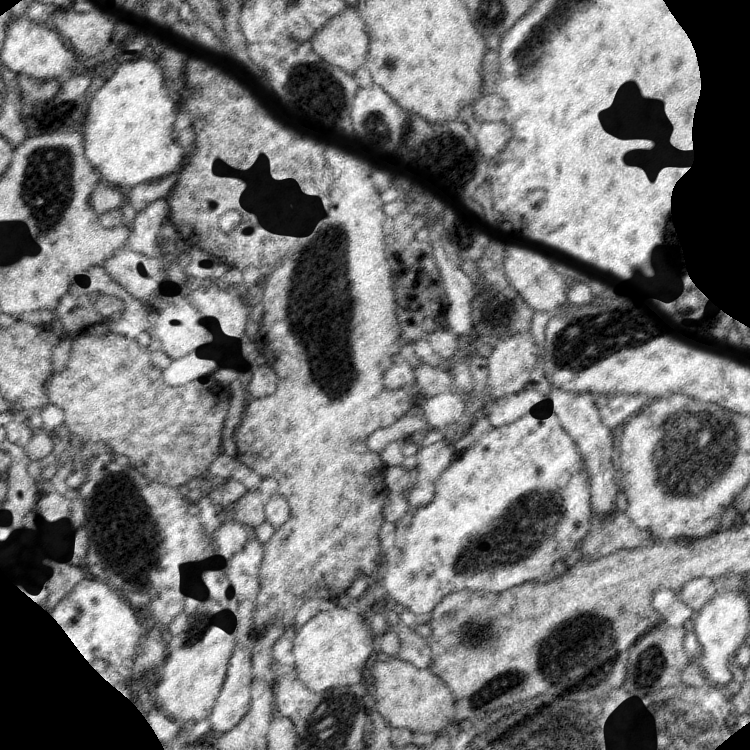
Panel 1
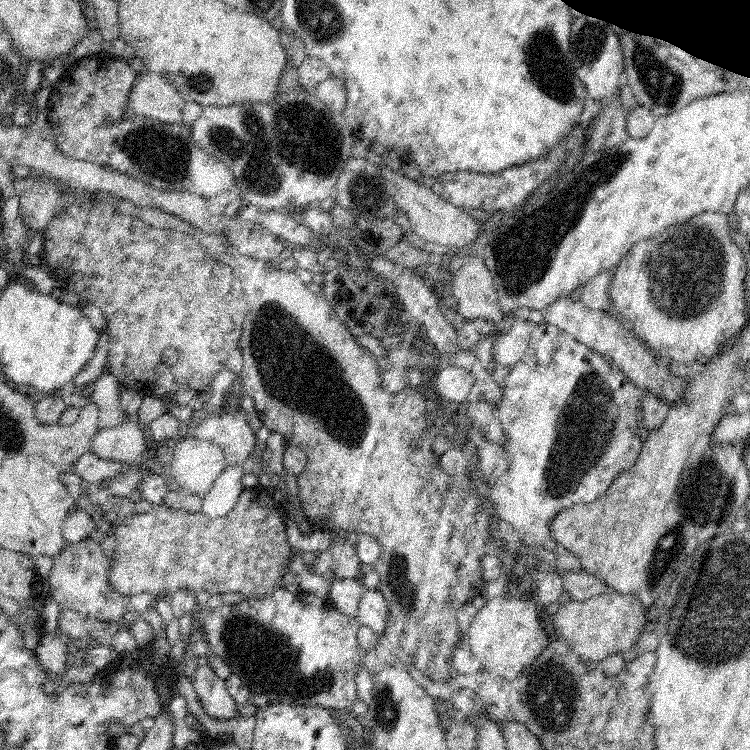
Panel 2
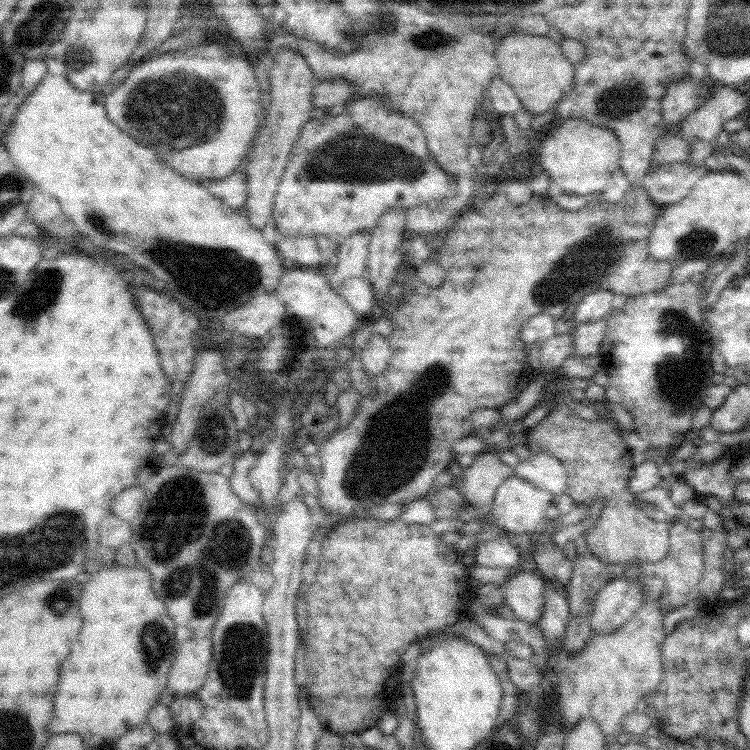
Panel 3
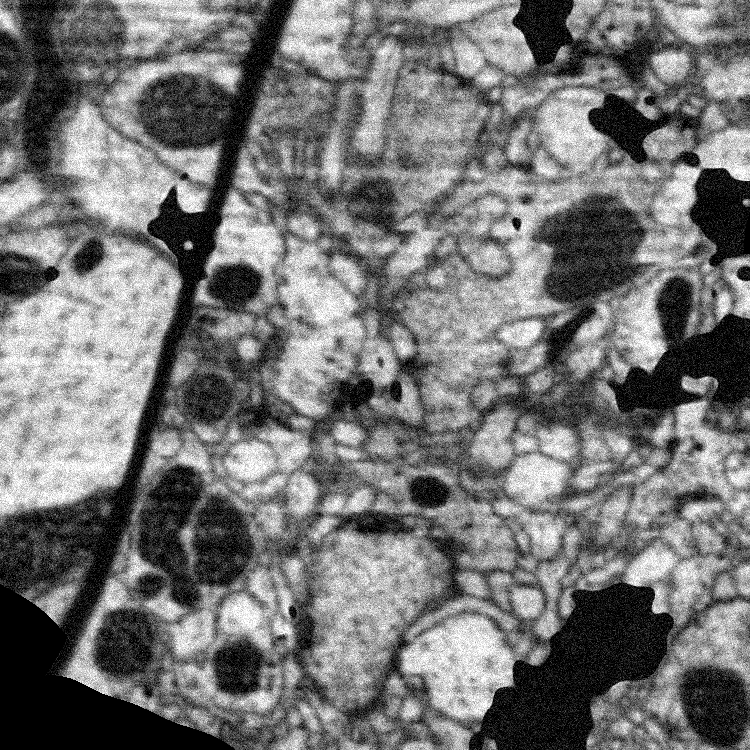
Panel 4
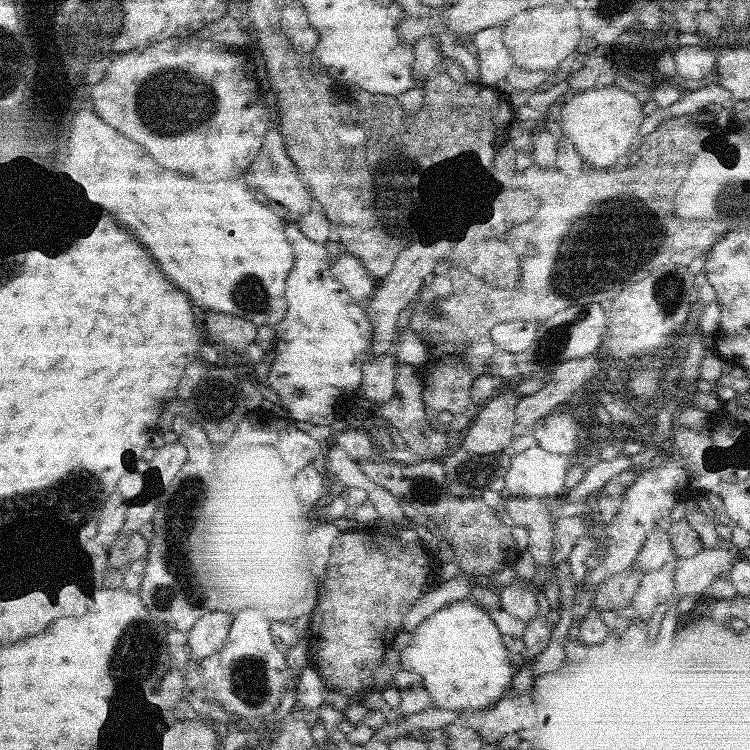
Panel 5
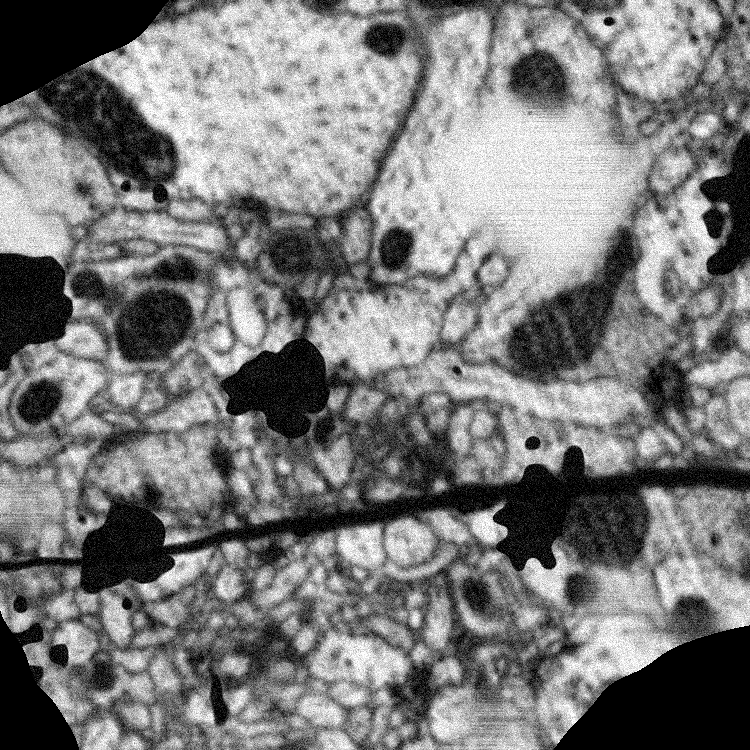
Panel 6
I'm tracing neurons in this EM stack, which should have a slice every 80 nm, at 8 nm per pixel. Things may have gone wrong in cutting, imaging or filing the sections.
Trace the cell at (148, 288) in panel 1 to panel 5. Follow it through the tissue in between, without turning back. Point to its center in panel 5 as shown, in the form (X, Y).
(518, 599)

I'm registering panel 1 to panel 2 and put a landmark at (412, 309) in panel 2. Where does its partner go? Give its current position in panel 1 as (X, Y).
(453, 328)

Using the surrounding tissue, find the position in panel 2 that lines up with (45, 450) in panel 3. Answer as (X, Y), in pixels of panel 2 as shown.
(415, 39)

